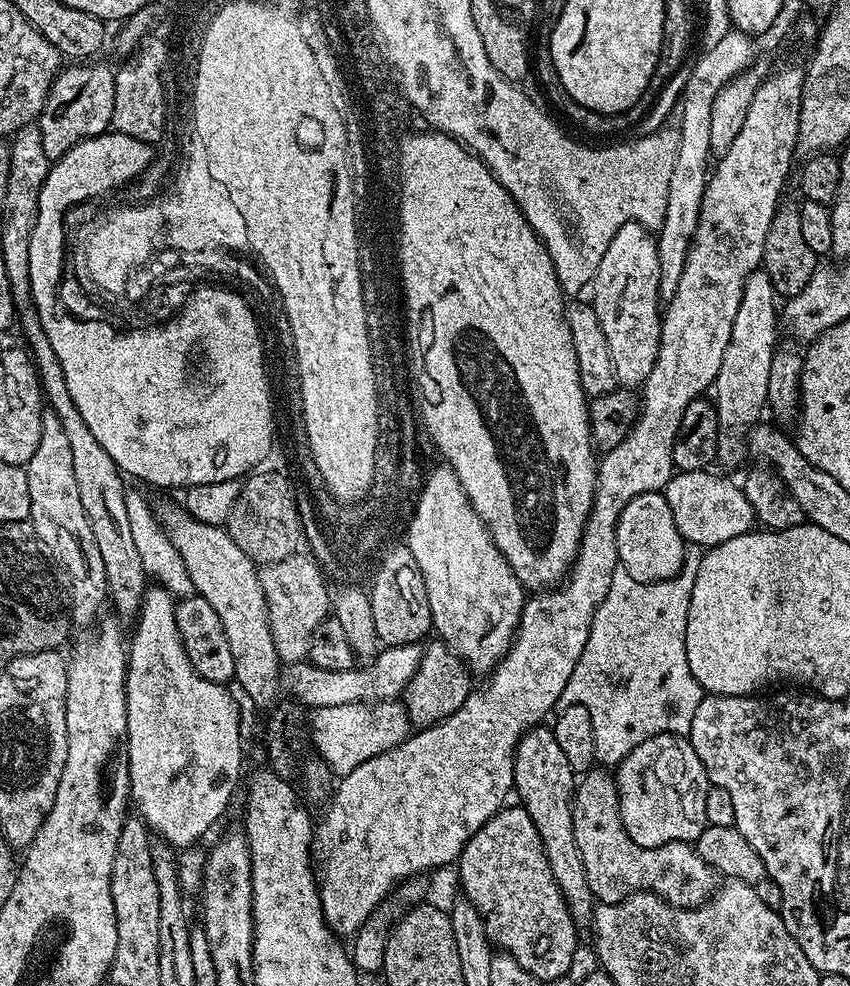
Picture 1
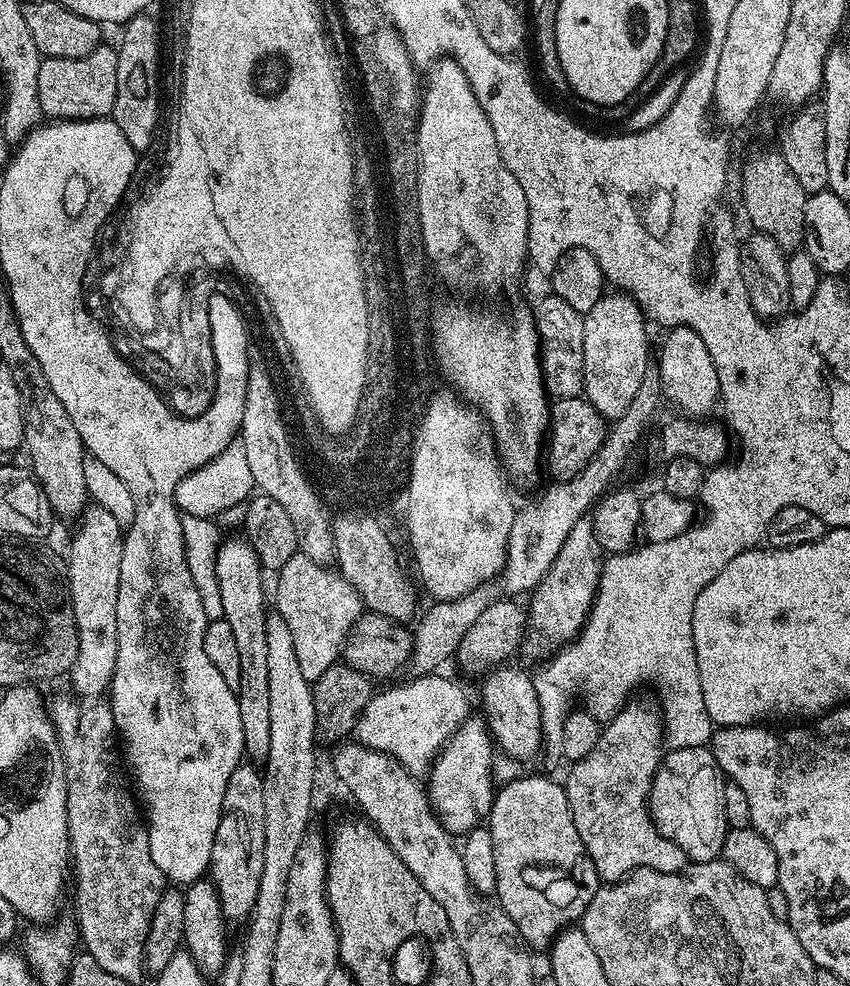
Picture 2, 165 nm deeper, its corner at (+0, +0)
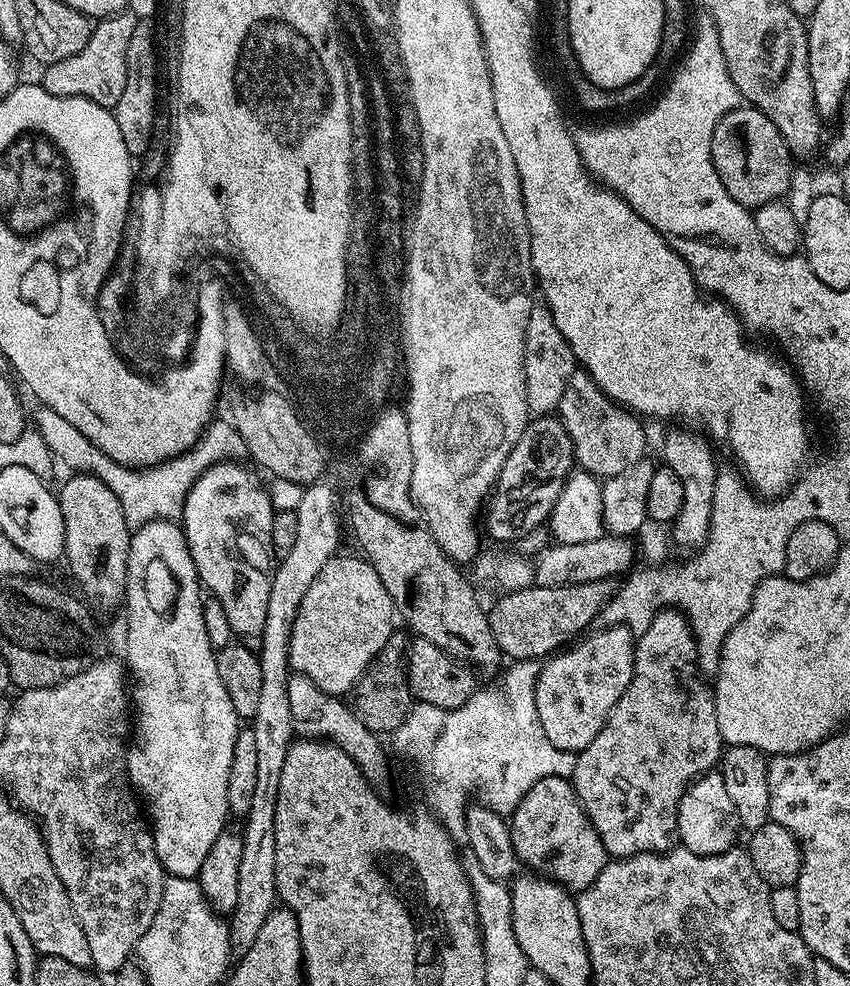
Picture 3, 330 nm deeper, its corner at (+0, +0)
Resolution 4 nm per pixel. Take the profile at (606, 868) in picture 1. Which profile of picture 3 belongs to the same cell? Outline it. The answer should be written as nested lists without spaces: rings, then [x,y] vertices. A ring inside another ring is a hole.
[[[674,608],[660,609],[650,626],[639,633],[635,646],[630,686],[626,686],[622,698],[614,702],[614,710],[610,710],[606,726],[598,730],[598,738],[578,753],[570,777],[588,821],[612,858],[637,856],[643,852],[666,853],[677,847],[678,806],[682,794],[693,780],[713,771],[722,755],[718,710],[714,710],[712,688],[704,685],[705,681],[697,675],[696,639],[684,613]]]

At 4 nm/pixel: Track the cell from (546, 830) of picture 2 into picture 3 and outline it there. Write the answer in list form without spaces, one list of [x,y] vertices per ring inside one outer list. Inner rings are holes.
[[[563,776],[534,782],[534,786],[526,790],[526,798],[522,798],[512,812],[510,827],[517,861],[528,867],[525,869],[555,880],[573,894],[585,892],[609,862],[602,838],[598,838],[576,791]]]

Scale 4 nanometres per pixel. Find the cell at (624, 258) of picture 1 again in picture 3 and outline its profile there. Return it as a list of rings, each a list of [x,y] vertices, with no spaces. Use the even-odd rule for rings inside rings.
[[[578,370],[572,375],[570,382],[566,382],[566,394],[562,394],[562,402],[558,409],[558,415],[560,421],[563,422],[570,434],[575,463],[583,471],[589,472],[592,476],[597,478],[617,476],[626,470],[630,470],[630,466],[634,466],[639,460],[645,459],[646,452],[644,452],[644,447],[647,446],[648,440],[644,437],[644,428],[640,425],[643,424],[641,419],[629,412],[627,408],[622,408],[619,404],[615,404],[594,383],[587,372]]]

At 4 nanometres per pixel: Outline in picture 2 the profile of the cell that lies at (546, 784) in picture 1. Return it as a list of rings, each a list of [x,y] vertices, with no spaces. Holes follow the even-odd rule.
[[[497,666],[483,677],[484,689],[480,692],[480,704],[484,707],[482,719],[488,725],[492,739],[510,760],[527,762],[542,752],[544,731],[542,714],[538,710],[538,690],[531,675],[520,668]]]

